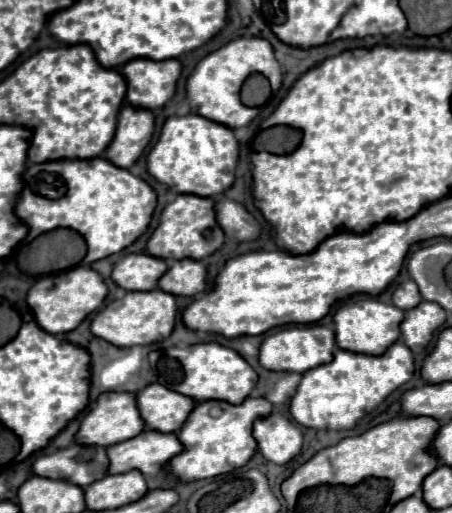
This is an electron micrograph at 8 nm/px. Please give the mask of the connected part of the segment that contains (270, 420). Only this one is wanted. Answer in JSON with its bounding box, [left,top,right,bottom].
[253,411,303,465]

